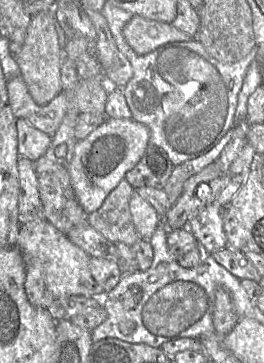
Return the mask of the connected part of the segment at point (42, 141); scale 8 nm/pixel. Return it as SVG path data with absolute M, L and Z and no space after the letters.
M17 118L18 152L22 157L37 161L48 150L52 136L40 131L27 120Z

